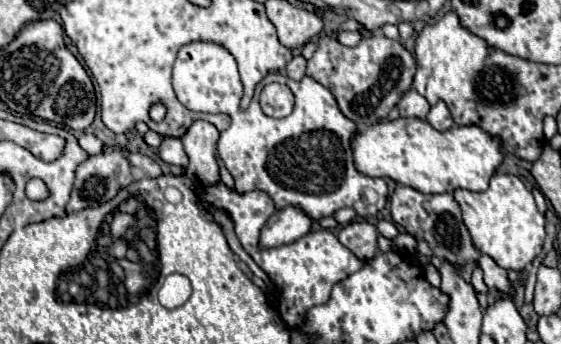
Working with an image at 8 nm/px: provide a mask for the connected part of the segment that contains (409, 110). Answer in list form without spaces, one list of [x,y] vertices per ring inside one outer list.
[[[410,88],[398,102],[398,110],[400,110],[400,116],[402,118],[410,118],[410,116],[416,116],[416,118],[426,118],[428,112],[430,112],[430,104],[424,96],[420,96],[416,92],[416,88]]]

